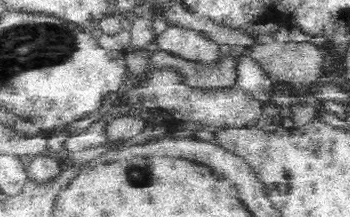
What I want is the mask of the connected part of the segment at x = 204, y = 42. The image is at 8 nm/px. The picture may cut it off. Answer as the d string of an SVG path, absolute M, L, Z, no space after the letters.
M167 26L156 37L160 50L174 53L190 61L214 61L218 57L219 44L203 31L183 26Z

